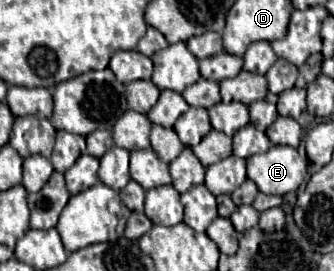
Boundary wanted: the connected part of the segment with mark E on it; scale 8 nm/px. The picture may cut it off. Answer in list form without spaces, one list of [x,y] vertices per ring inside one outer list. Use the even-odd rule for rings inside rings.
[[[272,146],[264,154],[248,158],[248,178],[264,194],[284,196],[304,182],[308,162],[292,146]]]

